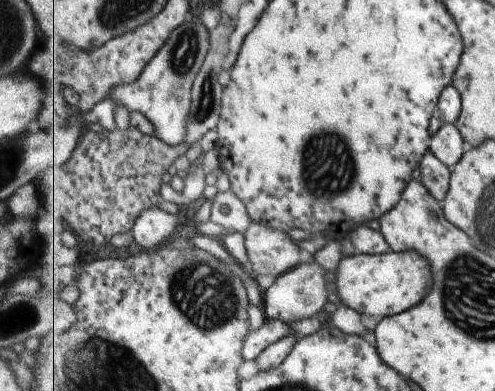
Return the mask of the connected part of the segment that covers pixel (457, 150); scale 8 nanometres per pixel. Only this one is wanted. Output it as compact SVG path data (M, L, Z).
M444 124L431 137L430 152L449 168L458 167L468 145L456 124Z

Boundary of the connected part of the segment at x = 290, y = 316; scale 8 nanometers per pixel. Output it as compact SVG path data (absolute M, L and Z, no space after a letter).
M310 258L309 262L303 261L293 270L277 277L275 282L265 292L262 292L262 302L268 319L297 324L303 318L313 318L318 312L321 312L323 305L334 299L325 288L326 272L328 271L323 270L315 260Z

